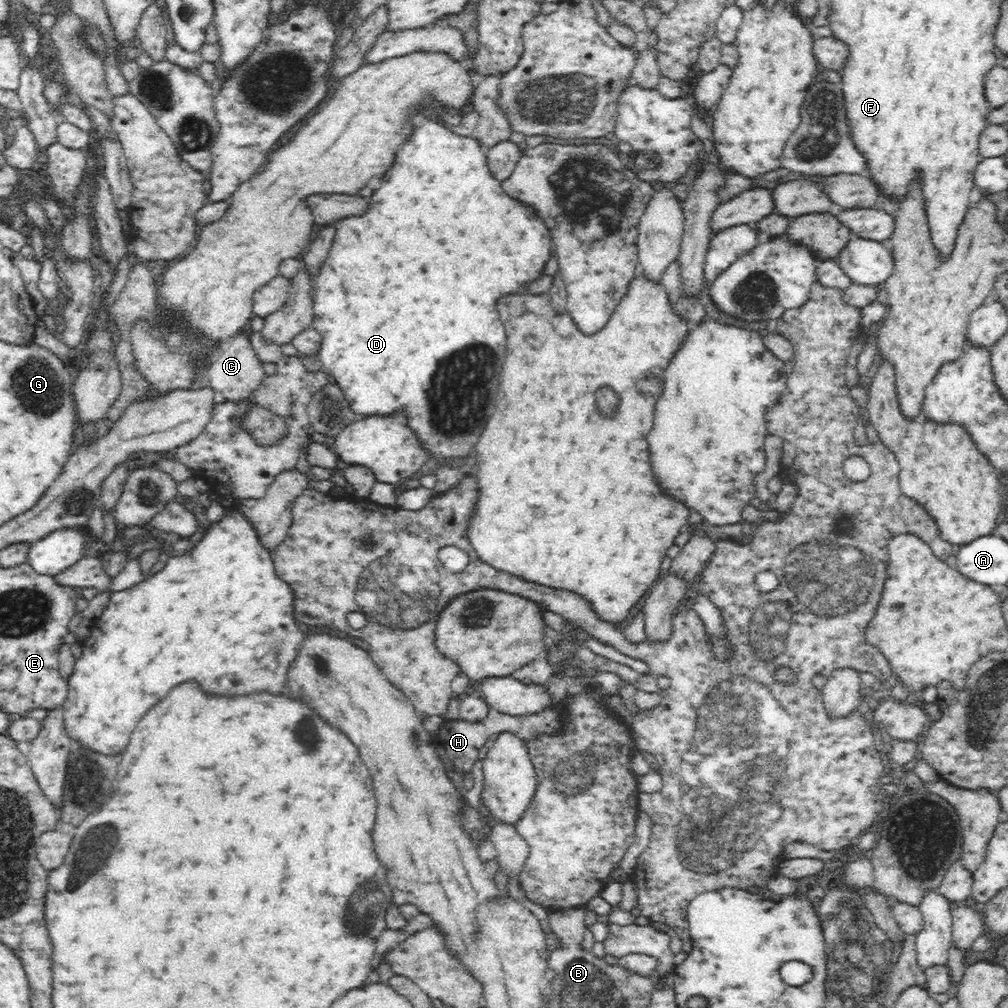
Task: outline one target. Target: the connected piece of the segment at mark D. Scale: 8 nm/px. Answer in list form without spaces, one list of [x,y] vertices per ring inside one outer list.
[[[418,118],[412,134],[403,142],[394,159],[394,166],[386,172],[380,188],[372,194],[370,206],[362,216],[352,216],[334,222],[336,236],[332,250],[314,277],[314,320],[312,327],[322,335],[318,356],[324,364],[324,371],[337,383],[347,399],[350,408],[358,417],[372,415],[393,415],[400,409],[406,413],[408,427],[418,435],[422,447],[430,451],[428,456],[463,457],[471,459],[468,450],[478,442],[486,420],[494,412],[494,398],[498,392],[498,378],[506,356],[506,332],[498,318],[496,298],[518,290],[520,286],[536,280],[543,274],[542,268],[552,256],[550,230],[534,208],[510,198],[502,190],[501,182],[492,175],[488,166],[487,153],[480,141],[468,135],[459,135],[436,119]]]

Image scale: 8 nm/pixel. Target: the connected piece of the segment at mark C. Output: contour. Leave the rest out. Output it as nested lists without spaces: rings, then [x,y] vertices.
[[[238,334],[226,340],[212,354],[210,367],[207,368],[208,375],[210,375],[208,379],[210,387],[218,394],[221,401],[226,402],[228,405],[235,406],[238,402],[249,400],[253,390],[256,390],[267,376],[264,368],[262,368],[262,363],[258,359],[250,339]]]

